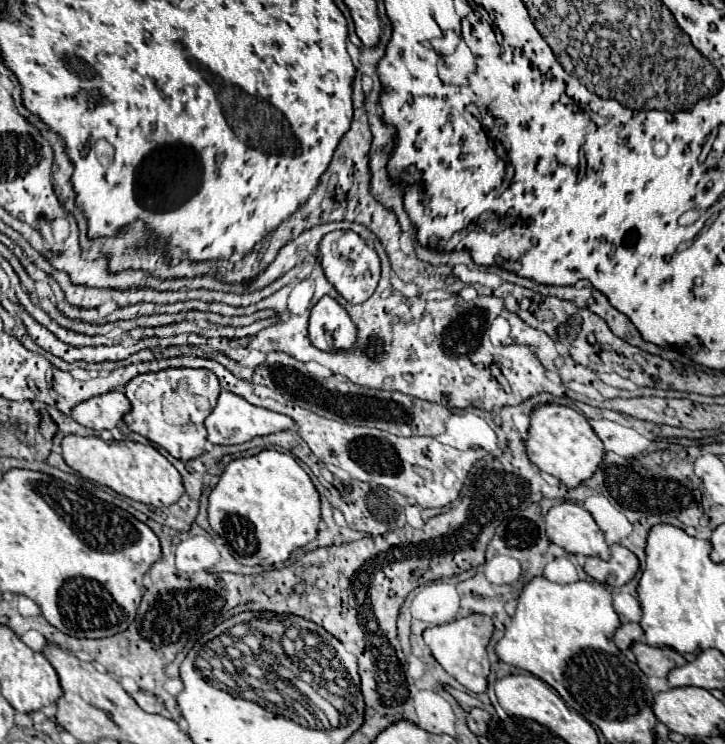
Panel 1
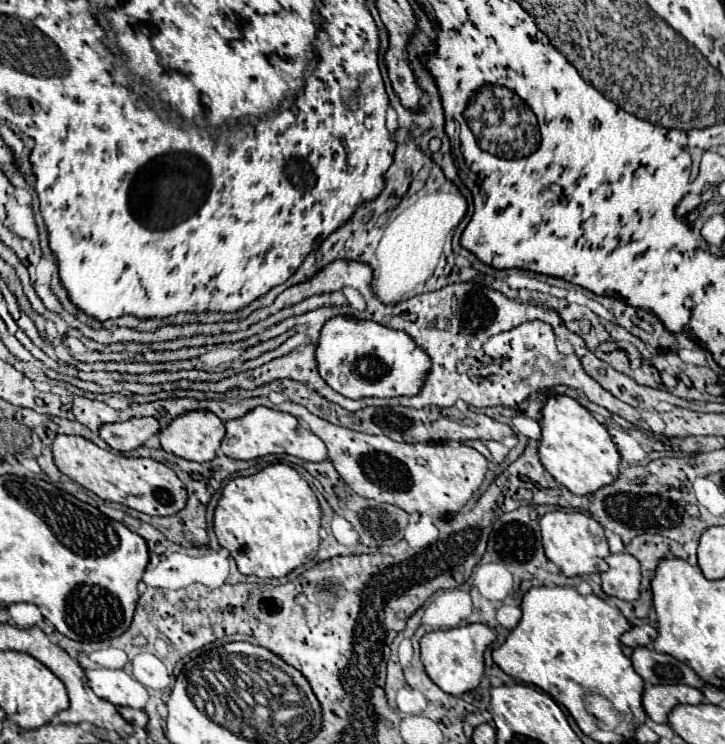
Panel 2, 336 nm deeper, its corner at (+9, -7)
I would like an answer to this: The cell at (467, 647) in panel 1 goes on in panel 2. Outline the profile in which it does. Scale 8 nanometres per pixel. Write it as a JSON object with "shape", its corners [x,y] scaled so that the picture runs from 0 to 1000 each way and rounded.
{"shape":[[[646,839],[621,847],[596,847],[579,860],[579,887],[593,914],[623,935],[637,935],[659,925],[668,906],[668,874],[684,860],[681,847],[668,839]]]}

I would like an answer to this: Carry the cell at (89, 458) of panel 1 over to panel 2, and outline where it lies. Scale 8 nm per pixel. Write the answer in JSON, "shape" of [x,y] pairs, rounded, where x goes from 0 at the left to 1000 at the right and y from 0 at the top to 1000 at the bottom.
{"shape":[[[77,586],[74,621],[86,637],[130,661],[141,672],[163,675],[207,694],[234,694],[257,680],[257,656],[237,629],[210,616],[177,616],[146,608],[113,586]]]}

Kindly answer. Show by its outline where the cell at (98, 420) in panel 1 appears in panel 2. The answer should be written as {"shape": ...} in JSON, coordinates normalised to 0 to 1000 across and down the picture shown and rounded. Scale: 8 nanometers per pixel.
{"shape":[[[179,562],[174,567],[141,570],[135,586],[163,608],[179,608],[196,599],[207,586],[218,583],[221,570],[215,562]]]}

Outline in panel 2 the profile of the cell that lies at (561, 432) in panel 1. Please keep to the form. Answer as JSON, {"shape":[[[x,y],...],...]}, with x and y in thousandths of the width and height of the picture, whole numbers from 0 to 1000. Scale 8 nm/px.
{"shape":[[[759,532],[748,548],[748,589],[742,594],[742,613],[761,642],[781,653],[789,664],[817,664],[825,656],[844,651],[852,640],[855,610],[839,578],[822,567],[814,554],[786,532]]]}

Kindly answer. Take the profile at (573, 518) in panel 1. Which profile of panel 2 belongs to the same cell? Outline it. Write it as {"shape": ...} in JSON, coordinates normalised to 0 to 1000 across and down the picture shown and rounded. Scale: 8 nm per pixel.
{"shape":[[[764,685],[745,696],[745,712],[748,712],[748,731],[753,737],[753,750],[761,753],[775,772],[808,774],[808,772],[833,769],[839,763],[833,750],[841,745],[841,739],[836,731],[833,710],[814,694],[803,688]]]}

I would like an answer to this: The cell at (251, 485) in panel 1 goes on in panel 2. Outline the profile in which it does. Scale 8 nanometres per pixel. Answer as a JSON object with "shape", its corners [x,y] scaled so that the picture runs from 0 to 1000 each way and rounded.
{"shape":[[[383,621],[309,653],[295,685],[295,715],[334,772],[386,777],[436,747],[441,696],[439,669],[425,648],[406,629]]]}

